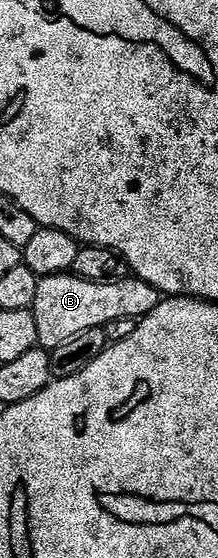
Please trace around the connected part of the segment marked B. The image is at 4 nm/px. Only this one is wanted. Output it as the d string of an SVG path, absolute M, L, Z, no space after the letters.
M59 273L39 278L31 311L38 322L40 345L51 351L62 347L66 339L82 335L82 331L104 329L114 320L131 317L142 319L150 311L154 311L161 300L159 291L135 275L125 275L110 281L87 281L72 273Z

